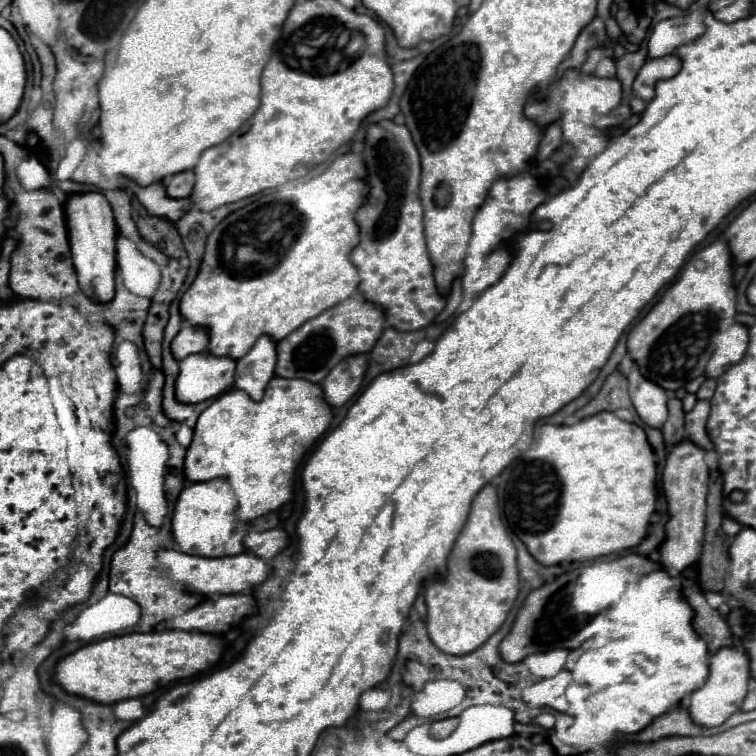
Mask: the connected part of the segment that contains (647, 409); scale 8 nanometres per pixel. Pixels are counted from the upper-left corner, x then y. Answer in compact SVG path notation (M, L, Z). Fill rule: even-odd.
M633 364L627 380L629 380L631 402L633 402L639 418L647 426L661 428L667 418L667 392L659 384L647 380L639 372L637 364Z

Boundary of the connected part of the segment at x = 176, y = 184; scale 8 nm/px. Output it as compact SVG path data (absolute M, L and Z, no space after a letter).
M185 170L185 172L179 172L179 174L171 174L163 180L163 184L165 184L167 194L171 198L187 198L193 190L193 184L195 184L195 172Z

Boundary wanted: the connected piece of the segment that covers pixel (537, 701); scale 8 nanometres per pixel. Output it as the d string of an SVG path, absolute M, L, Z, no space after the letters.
M561 670L553 678L545 678L537 684L531 684L523 690L523 698L529 706L549 706L557 712L565 712L569 708L569 700L565 698L565 690L575 682L569 670Z

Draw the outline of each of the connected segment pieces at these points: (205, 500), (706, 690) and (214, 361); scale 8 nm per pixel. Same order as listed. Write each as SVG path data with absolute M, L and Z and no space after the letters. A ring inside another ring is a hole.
M227 478L187 484L175 504L171 530L181 552L205 558L241 554L245 550L245 534L249 532L247 524L237 522L237 498Z
M723 646L711 656L711 666L709 666L709 678L707 682L691 694L689 702L689 714L691 718L701 724L701 726L721 726L731 714L735 714L745 696L747 696L747 682L751 678L751 660L749 654L743 646Z
M199 352L179 362L179 376L175 382L175 394L179 402L195 404L215 398L229 390L235 380L237 362L229 356L213 356Z

